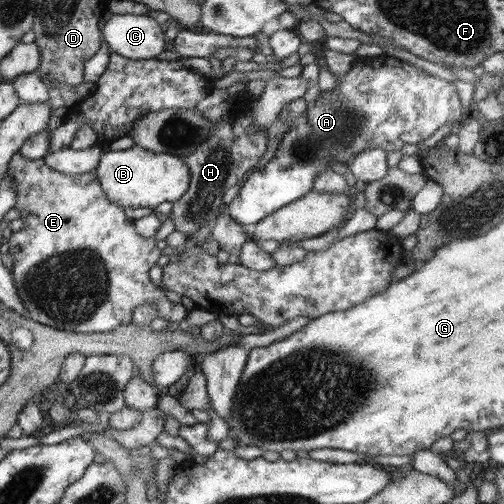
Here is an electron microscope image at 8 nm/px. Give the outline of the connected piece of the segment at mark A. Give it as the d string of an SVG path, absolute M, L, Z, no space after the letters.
M392 55L357 57L350 70L340 77L330 92L323 92L319 99L307 103L307 110L303 115L292 115L275 155L265 166L257 167L246 176L244 185L227 205L228 214L233 216L238 224L257 224L269 214L276 213L278 209L310 193L319 174L331 168L332 162L349 163L357 154L365 152L365 149L371 146L388 153L394 150L398 152L404 144L418 145L444 124L462 121L464 118L462 103L454 84L440 80L424 69Z

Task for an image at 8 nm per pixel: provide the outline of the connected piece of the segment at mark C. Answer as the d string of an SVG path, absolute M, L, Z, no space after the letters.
M112 14L102 34L110 52L130 59L156 58L166 44L162 26L148 15Z

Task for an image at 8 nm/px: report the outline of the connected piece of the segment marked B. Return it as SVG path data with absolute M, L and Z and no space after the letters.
M134 145L126 150L107 151L100 155L95 173L110 202L128 208L154 208L162 202L176 202L188 190L190 173L183 157L156 154Z

